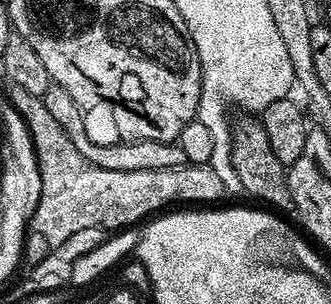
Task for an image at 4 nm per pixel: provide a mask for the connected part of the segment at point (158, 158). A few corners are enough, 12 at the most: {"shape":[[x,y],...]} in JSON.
{"shape":[[63,86],[43,99],[75,150],[103,170],[171,170],[190,163],[180,143],[99,146]]}

